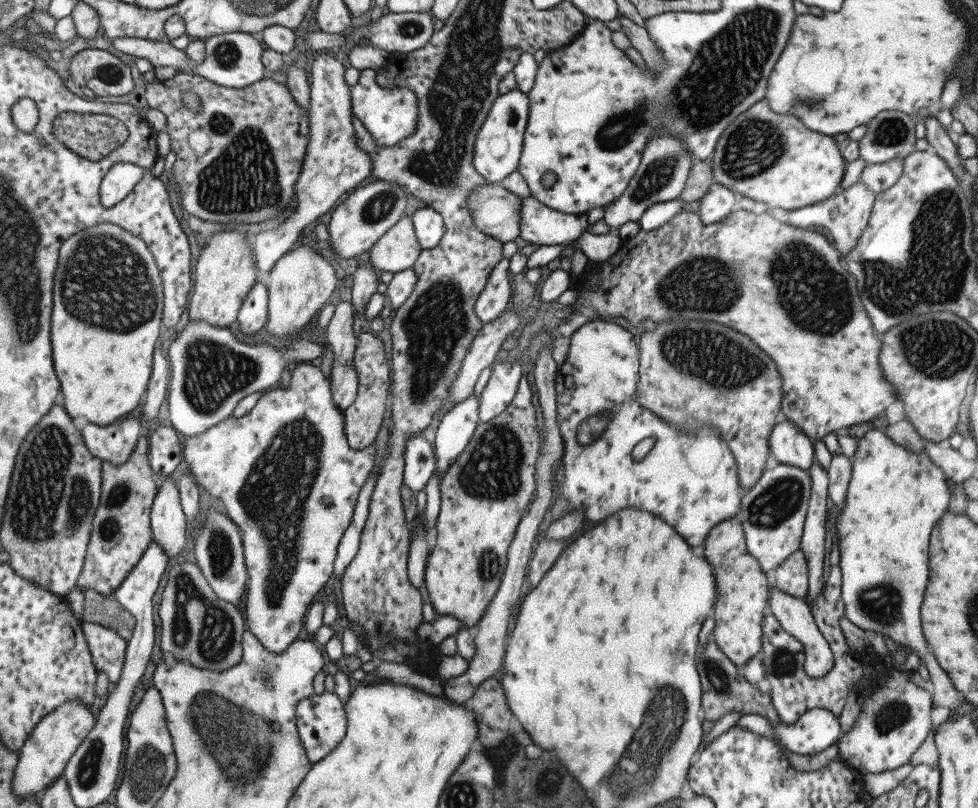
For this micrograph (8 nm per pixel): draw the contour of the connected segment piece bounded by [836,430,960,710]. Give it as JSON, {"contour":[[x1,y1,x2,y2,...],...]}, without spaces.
{"contour":[[871,430,862,439,857,440,857,449,852,463,852,474,846,490,844,506,840,508,836,528,840,545,840,571,842,571,841,597,844,601,844,614,850,622,864,631,873,630,879,636,892,638,901,648,916,652,931,675,934,685,932,704,934,707,954,710,960,704,958,692,949,680,949,676,938,665,937,658,928,653,928,642,924,638,921,626,921,606,924,590,928,586,929,542,932,530,938,520,946,514,950,506,950,491,953,482,946,478,942,468,938,467,928,454,915,453,896,444,886,432]]}

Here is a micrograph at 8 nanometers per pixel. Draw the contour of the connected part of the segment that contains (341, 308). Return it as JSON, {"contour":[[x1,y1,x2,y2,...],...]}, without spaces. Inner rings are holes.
{"contour":[[348,301,335,307,331,322,325,329,326,342,334,352,334,364,329,376,334,404,344,411,356,400,359,376,355,367,356,334,351,328,353,311]]}

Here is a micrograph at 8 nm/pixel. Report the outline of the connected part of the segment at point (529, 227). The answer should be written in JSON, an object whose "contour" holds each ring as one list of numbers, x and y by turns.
{"contour":[[531,196,522,199,520,237,529,242,529,248,537,246,565,245,579,242,584,230,589,228,587,214,565,214,545,206]]}

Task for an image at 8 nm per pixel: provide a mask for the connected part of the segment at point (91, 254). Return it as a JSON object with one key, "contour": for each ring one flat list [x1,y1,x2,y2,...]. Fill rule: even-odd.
{"contour":[[102,221,90,228,82,229,70,236,62,248,60,248,60,258,58,258,58,268,56,268,56,276,54,276,54,312,52,312,52,360,54,360,54,370,60,381,60,392,64,392,64,409,72,418,86,418,90,423,99,425,112,424,114,420,118,420,120,416,132,412,138,404,141,403,142,396,146,394,146,388,150,380,153,366,153,352,156,348,156,342,159,341,160,324,162,323,164,308,164,293,162,292,162,277,160,277,160,269,156,265,154,255,150,254,149,247,138,236,133,236,126,229,116,225,110,221],[96,298,102,302,100,306,106,308,96,308,96,322,90,320,90,312,92,306,96,306]]}

